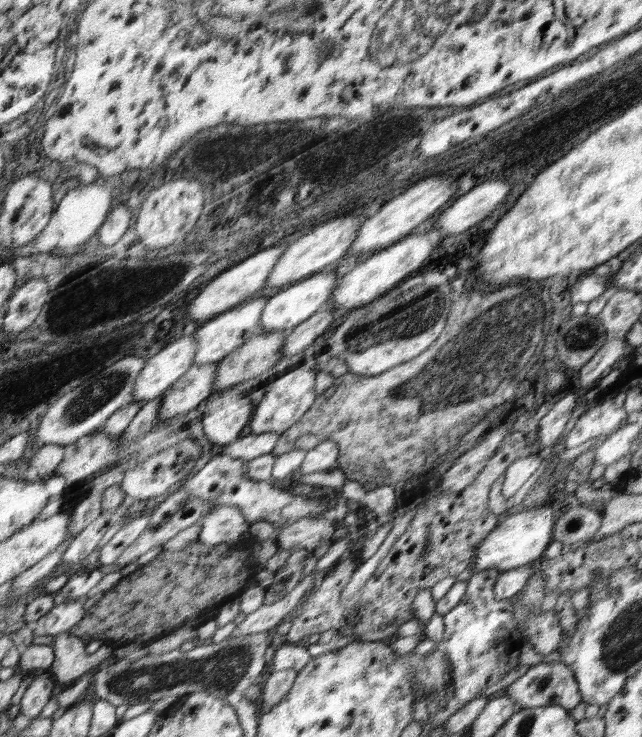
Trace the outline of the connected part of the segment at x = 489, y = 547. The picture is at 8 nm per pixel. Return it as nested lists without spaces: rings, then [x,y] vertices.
[[[549,503],[528,510],[518,509],[508,514],[501,523],[498,522],[496,530],[489,532],[489,536],[478,543],[477,551],[473,552],[471,564],[475,570],[497,568],[503,573],[513,568],[530,565],[532,560],[536,560],[552,542],[555,526],[552,505]]]

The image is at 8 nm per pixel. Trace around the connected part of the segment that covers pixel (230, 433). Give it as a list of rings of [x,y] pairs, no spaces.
[[[247,395],[203,414],[202,430],[215,446],[233,443],[251,419],[252,404]]]

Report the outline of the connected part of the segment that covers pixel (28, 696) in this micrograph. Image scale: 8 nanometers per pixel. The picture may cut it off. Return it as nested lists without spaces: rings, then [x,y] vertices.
[[[50,671],[43,672],[41,676],[28,686],[22,701],[20,702],[20,713],[26,719],[34,719],[42,712],[46,702],[50,700],[52,691],[54,691],[54,678]]]

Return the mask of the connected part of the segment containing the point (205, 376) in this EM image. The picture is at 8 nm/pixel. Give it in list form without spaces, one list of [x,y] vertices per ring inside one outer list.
[[[217,362],[192,365],[175,384],[169,386],[162,394],[157,420],[161,422],[188,414],[205,398],[211,399],[211,388],[217,371]]]

